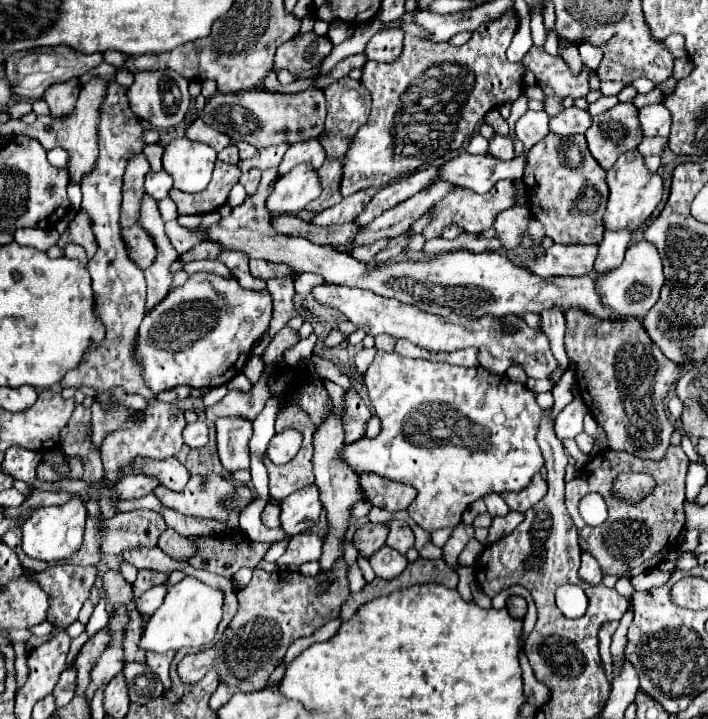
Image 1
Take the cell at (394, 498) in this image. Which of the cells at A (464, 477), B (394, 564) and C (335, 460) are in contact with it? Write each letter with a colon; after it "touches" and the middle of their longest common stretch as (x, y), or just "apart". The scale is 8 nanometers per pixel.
A: touches (394, 480)
B: apart
C: touches (359, 486)

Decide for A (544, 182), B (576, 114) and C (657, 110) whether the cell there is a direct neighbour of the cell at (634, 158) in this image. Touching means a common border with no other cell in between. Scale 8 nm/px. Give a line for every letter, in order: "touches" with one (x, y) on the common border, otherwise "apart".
A: touches (607, 200)
B: apart
C: apart

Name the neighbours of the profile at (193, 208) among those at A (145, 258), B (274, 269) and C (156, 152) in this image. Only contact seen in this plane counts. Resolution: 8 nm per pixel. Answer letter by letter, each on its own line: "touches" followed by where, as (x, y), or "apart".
A: apart
B: apart
C: apart

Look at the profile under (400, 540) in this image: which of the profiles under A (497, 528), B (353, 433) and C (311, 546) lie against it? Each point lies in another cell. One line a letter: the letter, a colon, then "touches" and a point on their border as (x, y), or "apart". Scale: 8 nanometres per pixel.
A: apart
B: apart
C: apart

